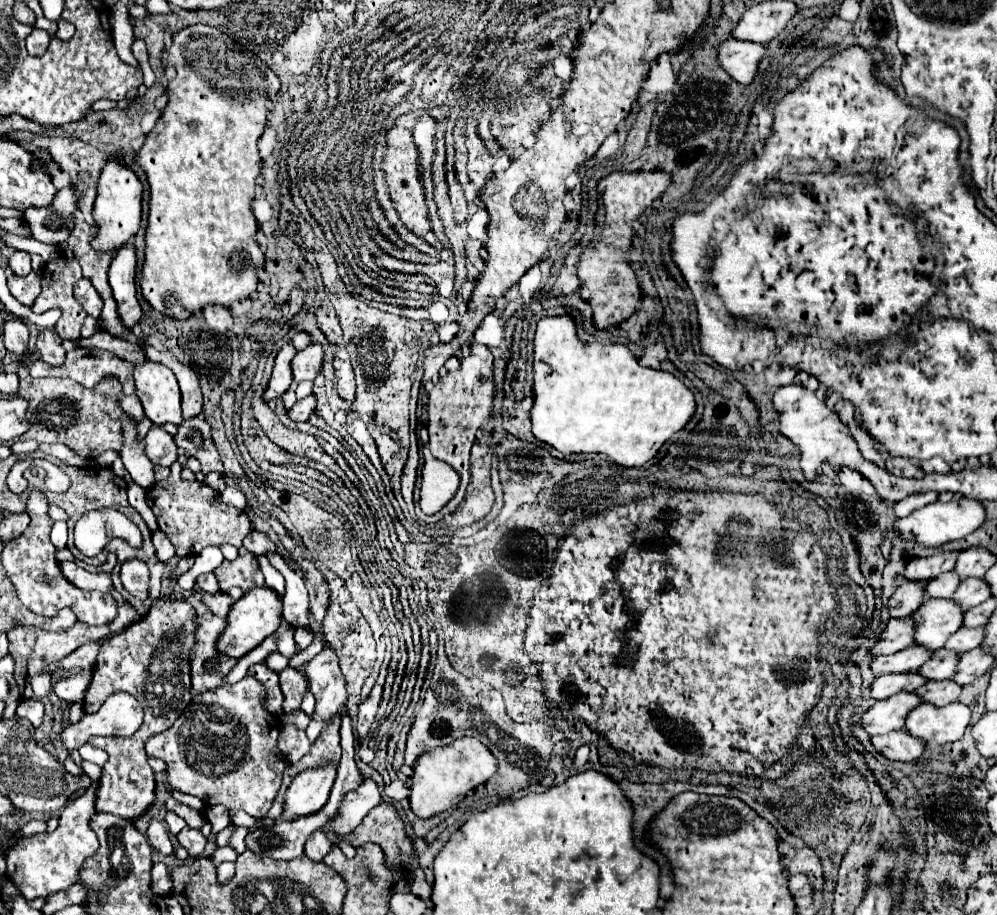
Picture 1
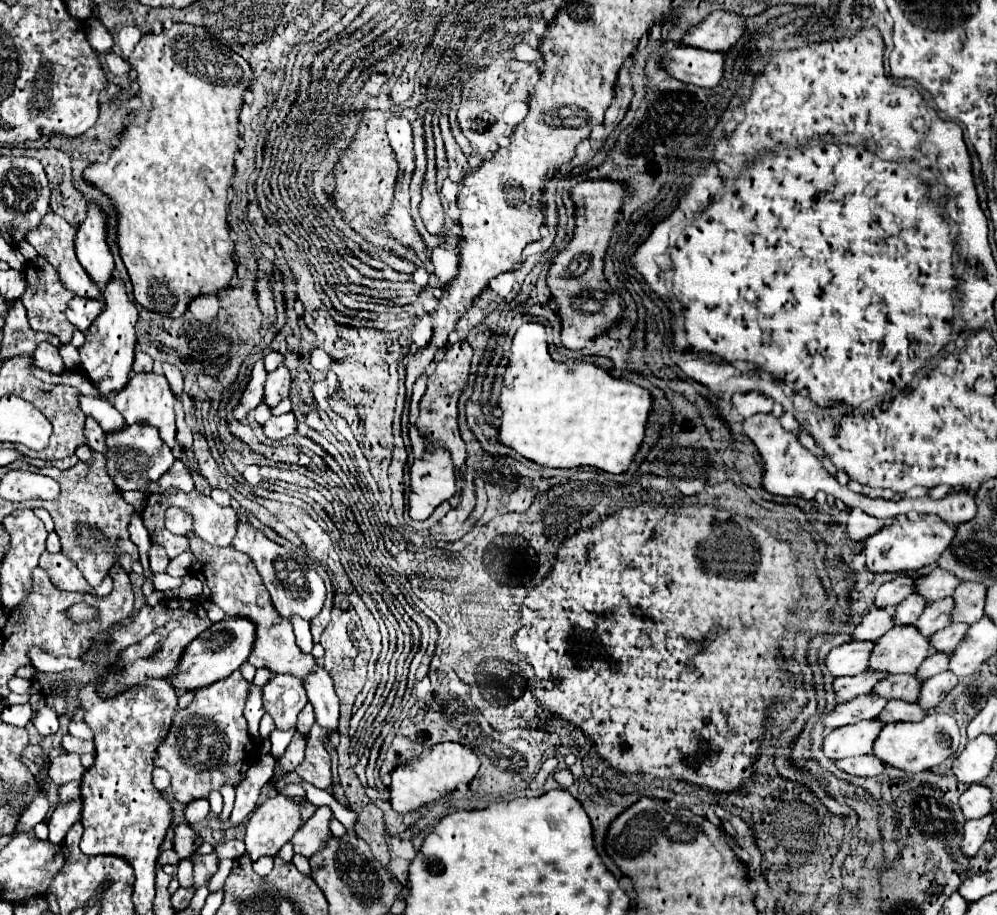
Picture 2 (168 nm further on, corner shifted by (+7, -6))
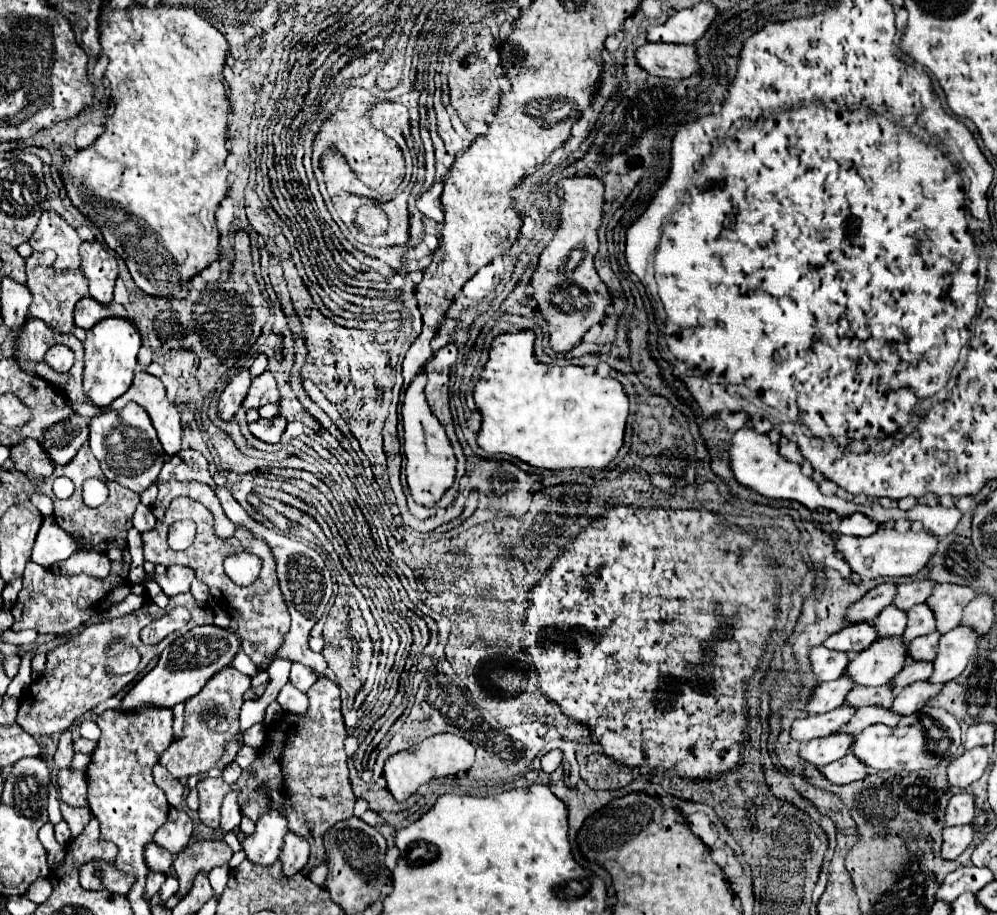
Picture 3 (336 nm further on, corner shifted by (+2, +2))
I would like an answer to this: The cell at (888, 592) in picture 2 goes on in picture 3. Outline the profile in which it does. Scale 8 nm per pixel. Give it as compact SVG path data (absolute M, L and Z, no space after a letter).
M884 582L876 588L872 588L870 592L866 592L866 596L862 600L858 600L856 604L852 604L848 608L848 614L846 614L848 624L874 620L882 608L886 608L888 604L894 602L894 598L896 598L896 584Z

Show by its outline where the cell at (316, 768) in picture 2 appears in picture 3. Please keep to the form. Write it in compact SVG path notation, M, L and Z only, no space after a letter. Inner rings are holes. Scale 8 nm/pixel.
M318 678L318 682L306 694L310 698L308 712L302 716L286 712L274 726L268 726L266 750L260 750L256 762L248 770L244 770L242 778L234 786L228 786L222 778L206 778L196 786L200 800L198 814L200 820L210 828L218 826L220 804L230 790L242 792L238 796L242 814L250 816L252 820L256 820L258 814L266 810L266 806L282 806L282 810L286 810L290 830L302 834L312 848L310 860L304 866L304 874L308 874L316 864L324 862L326 854L322 838L326 830L336 822L350 818L356 802L356 796L348 780L348 766L346 766L348 756L344 752L344 740L348 732L342 720L340 688L330 678ZM250 774L254 774L254 780L250 780ZM262 782L268 784L268 792L256 794L256 788Z

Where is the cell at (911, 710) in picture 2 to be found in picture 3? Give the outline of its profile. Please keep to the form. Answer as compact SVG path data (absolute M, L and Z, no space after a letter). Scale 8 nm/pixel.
M864 706L864 708L858 708L854 718L846 726L842 726L842 732L860 734L870 724L882 722L886 726L896 726L900 720L902 720L902 714L896 714L890 708L884 708L884 706Z

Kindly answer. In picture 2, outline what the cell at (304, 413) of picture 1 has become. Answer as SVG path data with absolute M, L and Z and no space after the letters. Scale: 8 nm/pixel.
M291 412L281 414L281 416L273 416L263 424L263 434L269 440L279 442L279 440L283 440L295 432L295 424L297 422L295 422L295 416Z

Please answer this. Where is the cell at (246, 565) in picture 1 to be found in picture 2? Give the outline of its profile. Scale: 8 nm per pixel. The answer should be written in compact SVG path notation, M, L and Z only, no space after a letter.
M169 508L165 514L165 526L173 534L189 536L189 552L193 554L193 564L199 564L199 570L203 574L203 596L205 600L217 604L227 618L249 618L253 624L257 624L257 640L253 642L253 650L249 654L249 664L255 668L269 668L273 674L293 674L299 678L305 678L309 670L317 666L317 660L311 654L299 652L295 644L293 624L289 620L283 620L277 610L271 604L269 592L265 590L265 584L261 582L261 576L253 564L253 560L247 554L241 554L233 550L233 546L227 548L215 548L203 542L193 534L193 518L185 514L181 508Z

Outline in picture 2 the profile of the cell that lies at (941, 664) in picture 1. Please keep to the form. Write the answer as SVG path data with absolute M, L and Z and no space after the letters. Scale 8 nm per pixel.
M899 674L899 676L889 676L879 680L871 694L881 696L885 700L915 700L919 696L919 688L921 688L921 680L917 682L913 678L913 674Z

